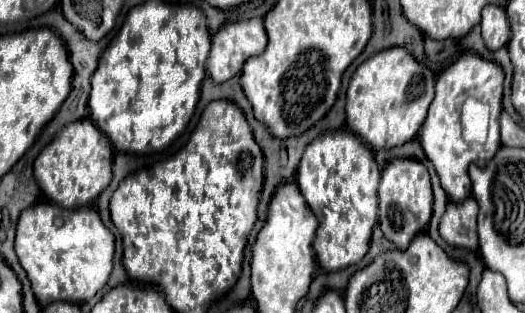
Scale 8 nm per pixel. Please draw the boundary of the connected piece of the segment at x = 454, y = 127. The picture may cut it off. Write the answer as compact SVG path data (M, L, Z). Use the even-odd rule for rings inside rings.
M466 52L460 56L452 66L448 66L444 72L438 74L436 78L436 96L430 104L428 116L424 120L424 126L420 130L420 144L428 156L428 160L434 164L440 184L446 190L448 198L452 202L462 202L464 198L470 196L470 176L468 176L468 166L470 164L488 164L496 150L500 148L500 112L502 112L502 88L504 88L504 70L496 62L486 62L484 58ZM466 98L476 98L482 100L490 106L490 130L484 146L480 144L468 144L462 138L462 122L460 122L460 112L462 104Z

